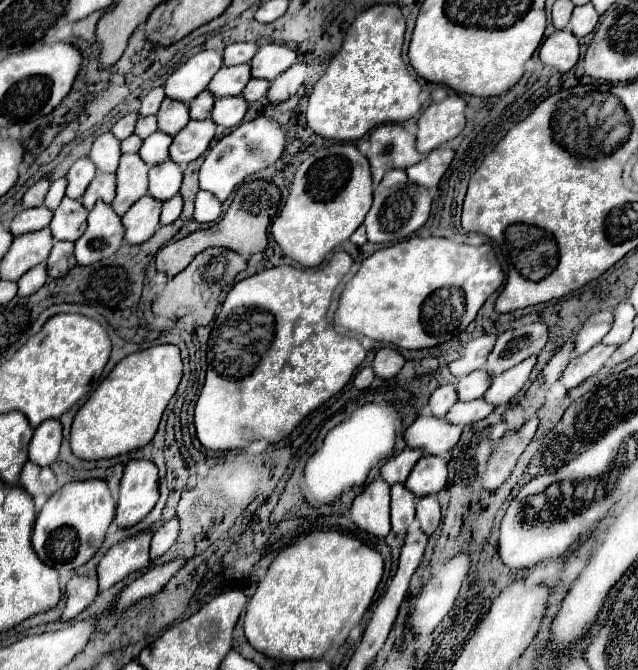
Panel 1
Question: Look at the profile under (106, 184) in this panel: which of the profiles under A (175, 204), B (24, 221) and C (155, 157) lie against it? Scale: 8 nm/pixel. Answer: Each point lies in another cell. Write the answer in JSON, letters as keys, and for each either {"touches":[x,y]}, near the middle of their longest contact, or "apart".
{"A":"apart","B":"apart","C":"apart"}

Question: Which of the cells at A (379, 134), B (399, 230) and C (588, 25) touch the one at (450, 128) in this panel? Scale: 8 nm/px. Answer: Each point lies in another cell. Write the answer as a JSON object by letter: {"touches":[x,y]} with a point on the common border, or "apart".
{"A":{"touches":[417,148]},"B":"apart","C":"apart"}

